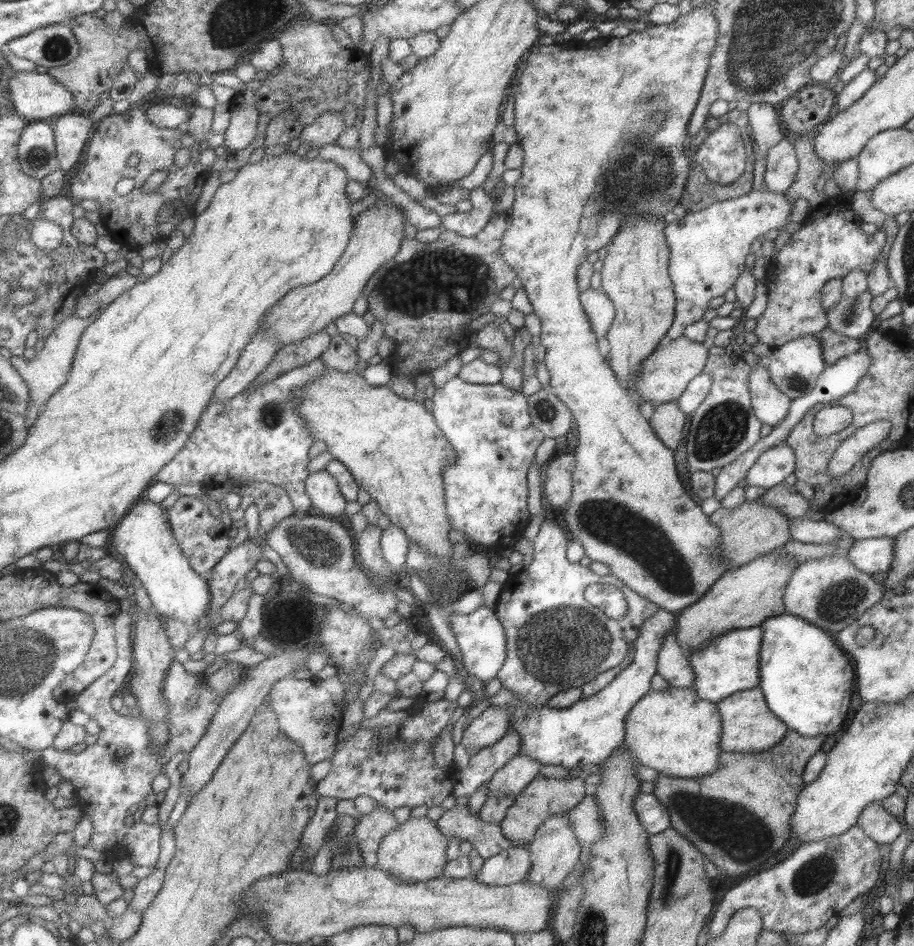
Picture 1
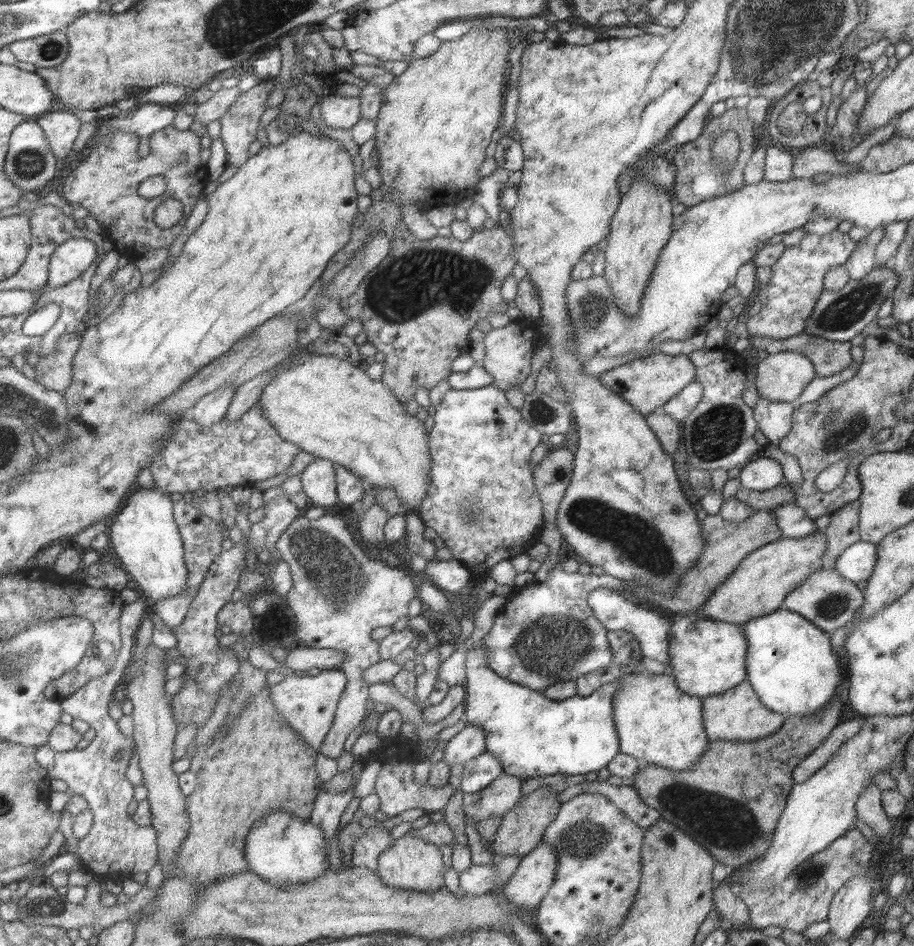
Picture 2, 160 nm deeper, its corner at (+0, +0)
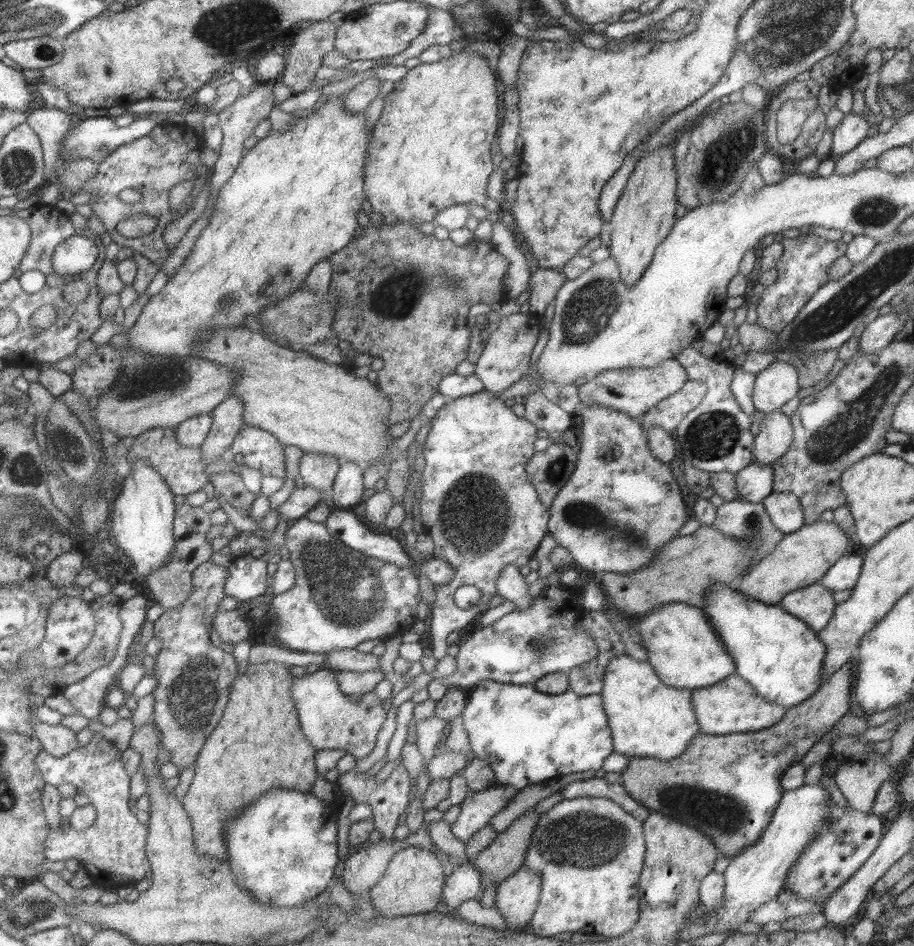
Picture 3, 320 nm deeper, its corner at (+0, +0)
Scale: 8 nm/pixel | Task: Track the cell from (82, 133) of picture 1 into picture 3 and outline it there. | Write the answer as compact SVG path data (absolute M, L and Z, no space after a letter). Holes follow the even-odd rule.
M46 106L29 113L28 124L33 127L43 142L45 177L58 181L57 167L62 160L60 152L63 148L63 140L80 122L81 118Z

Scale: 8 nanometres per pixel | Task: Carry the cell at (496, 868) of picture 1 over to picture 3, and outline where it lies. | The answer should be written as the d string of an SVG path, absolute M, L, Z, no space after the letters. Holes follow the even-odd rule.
M469 863L454 868L446 876L440 896L448 910L457 910L466 900L479 899L480 872Z

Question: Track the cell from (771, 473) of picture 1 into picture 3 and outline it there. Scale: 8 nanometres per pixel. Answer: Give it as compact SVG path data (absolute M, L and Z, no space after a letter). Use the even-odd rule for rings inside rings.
M749 463L734 474L738 499L751 503L762 501L773 491L772 476L772 468L769 464Z

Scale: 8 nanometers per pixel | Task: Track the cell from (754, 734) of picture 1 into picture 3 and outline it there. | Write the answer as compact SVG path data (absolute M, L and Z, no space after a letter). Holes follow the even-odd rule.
M736 673L728 674L723 680L711 686L693 689L690 697L691 709L695 713L698 728L702 733L715 736L768 728L779 722L786 712L780 704L766 701L758 695L755 689Z

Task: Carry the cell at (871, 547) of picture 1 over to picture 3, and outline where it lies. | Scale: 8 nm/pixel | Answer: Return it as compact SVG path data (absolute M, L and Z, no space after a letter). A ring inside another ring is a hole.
M851 550L836 560L818 582L829 593L851 589L861 574L861 563L862 555Z

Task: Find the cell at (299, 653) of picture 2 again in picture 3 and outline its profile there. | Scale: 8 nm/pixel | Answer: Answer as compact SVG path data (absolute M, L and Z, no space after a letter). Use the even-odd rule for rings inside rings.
M345 649L345 651L332 651L324 656L324 661L320 667L333 671L349 670L353 672L365 672L378 666L380 658L373 654L363 654L355 649Z

